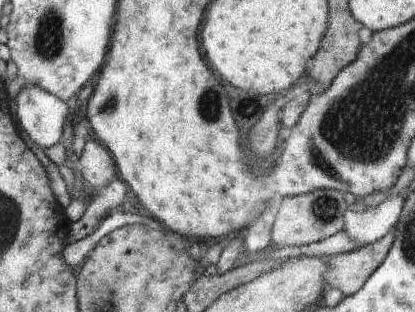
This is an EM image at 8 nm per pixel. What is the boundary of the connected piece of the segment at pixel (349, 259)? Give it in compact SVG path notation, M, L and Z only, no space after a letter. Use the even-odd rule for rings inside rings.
M390 232L374 244L339 255L324 256L327 269L324 278L331 288L338 288L345 296L358 292L370 275L384 262L394 242Z

